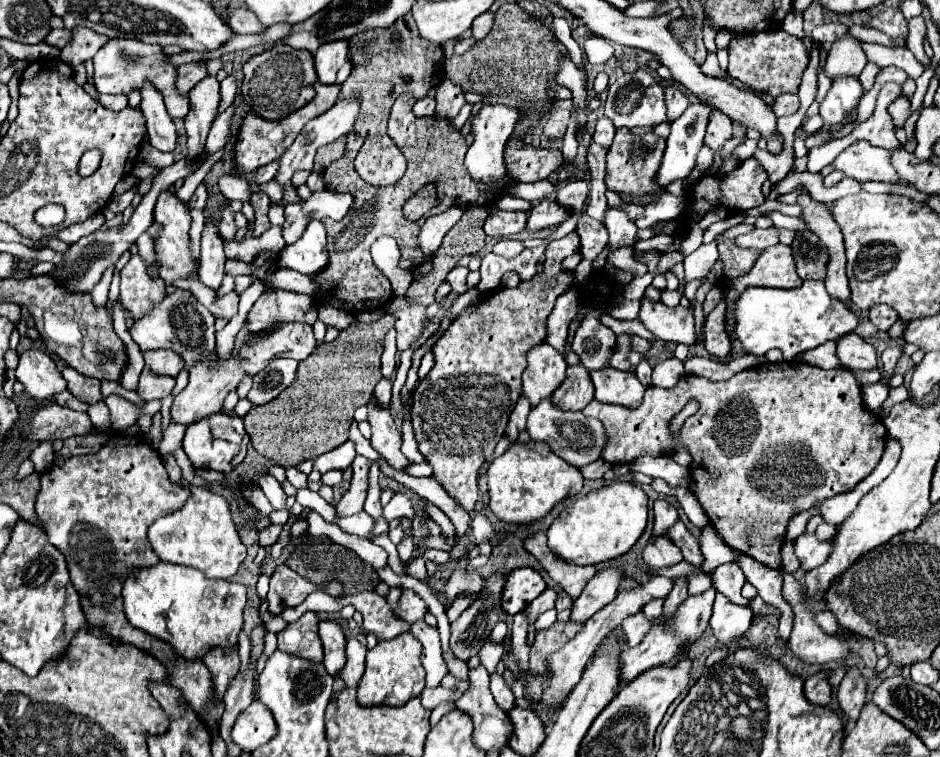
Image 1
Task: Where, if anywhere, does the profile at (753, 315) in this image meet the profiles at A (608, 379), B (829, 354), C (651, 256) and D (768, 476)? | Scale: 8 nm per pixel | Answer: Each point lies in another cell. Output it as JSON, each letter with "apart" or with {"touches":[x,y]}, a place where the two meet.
{"A":"apart","B":{"touches":[817,346]},"C":"apart","D":{"touches":[789,361]}}

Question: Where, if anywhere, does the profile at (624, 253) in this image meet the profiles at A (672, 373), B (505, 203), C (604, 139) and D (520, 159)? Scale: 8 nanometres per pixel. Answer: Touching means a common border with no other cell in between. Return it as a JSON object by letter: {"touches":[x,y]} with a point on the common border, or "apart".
{"A":"apart","B":"apart","C":"apart","D":"apart"}

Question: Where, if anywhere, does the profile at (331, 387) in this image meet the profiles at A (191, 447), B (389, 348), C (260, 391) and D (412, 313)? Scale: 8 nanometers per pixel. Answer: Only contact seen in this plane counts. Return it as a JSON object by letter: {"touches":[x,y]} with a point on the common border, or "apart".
{"A":{"touches":[245,429]},"B":{"touches":[382,351]},"C":{"touches":[282,391]},"D":{"touches":[393,317]}}

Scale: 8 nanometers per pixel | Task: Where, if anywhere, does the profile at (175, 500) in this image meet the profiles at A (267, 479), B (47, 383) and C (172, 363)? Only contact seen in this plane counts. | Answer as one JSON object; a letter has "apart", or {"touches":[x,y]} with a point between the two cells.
{"A":"apart","B":"apart","C":"apart"}

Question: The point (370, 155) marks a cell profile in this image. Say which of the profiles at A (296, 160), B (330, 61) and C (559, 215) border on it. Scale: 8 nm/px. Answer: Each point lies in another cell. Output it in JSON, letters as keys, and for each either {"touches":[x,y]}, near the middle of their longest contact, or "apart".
{"A":{"touches":[360,106]},"B":{"touches":[352,62]},"C":"apart"}

